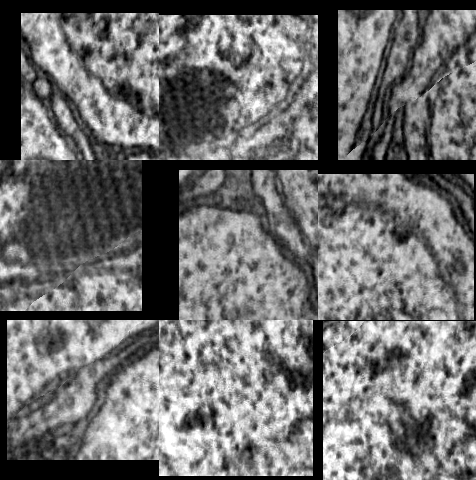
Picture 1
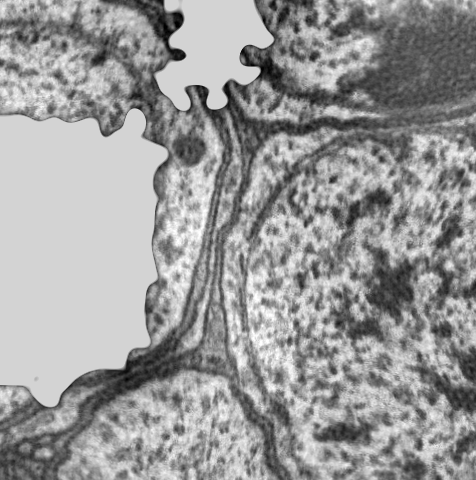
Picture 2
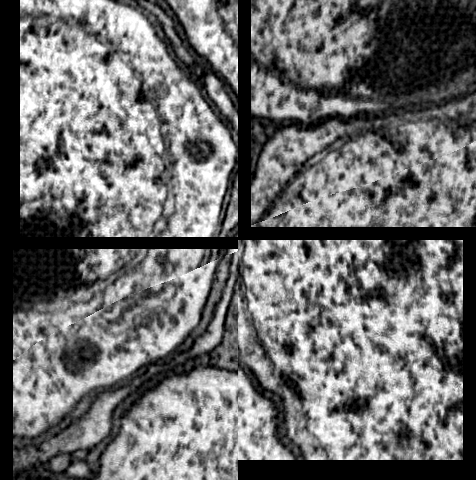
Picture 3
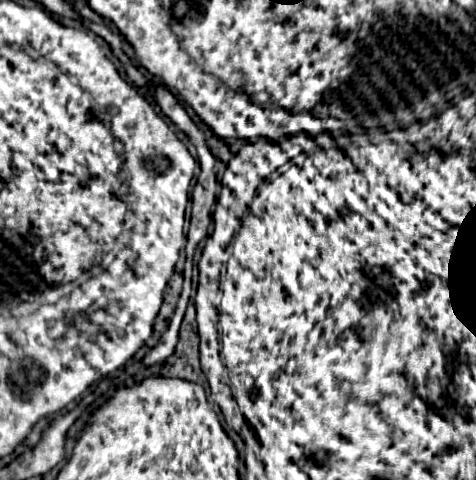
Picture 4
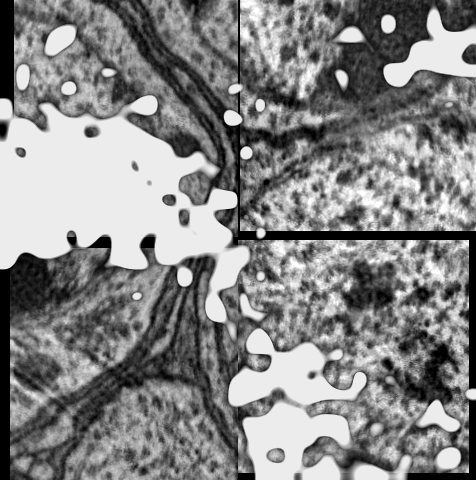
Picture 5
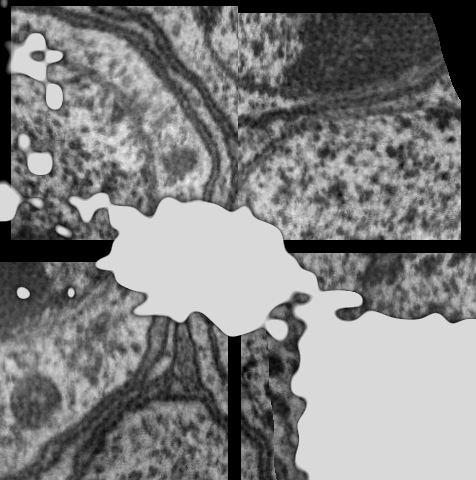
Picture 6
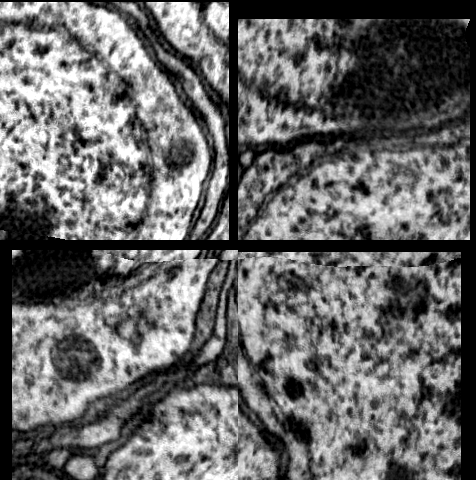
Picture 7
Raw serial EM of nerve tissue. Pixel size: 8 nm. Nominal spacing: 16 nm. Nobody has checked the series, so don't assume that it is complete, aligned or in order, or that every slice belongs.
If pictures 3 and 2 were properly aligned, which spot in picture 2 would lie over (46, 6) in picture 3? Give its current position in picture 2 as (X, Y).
(36, 12)

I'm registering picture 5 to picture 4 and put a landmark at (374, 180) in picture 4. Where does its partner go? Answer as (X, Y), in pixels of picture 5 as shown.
(394, 168)

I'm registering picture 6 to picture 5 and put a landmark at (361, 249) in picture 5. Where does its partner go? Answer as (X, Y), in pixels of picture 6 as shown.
(355, 223)

